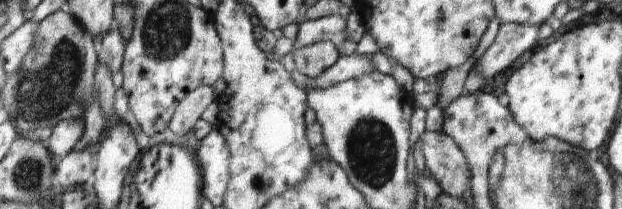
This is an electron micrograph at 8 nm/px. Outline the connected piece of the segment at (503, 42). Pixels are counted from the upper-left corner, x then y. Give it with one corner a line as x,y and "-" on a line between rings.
501,24
493,43
484,50
475,63
483,81
493,79
527,49
539,44
537,41
539,28
538,25

